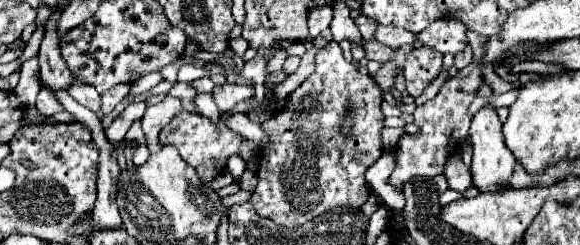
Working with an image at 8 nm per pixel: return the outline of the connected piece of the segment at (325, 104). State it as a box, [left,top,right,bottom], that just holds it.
[252,43,382,227]

